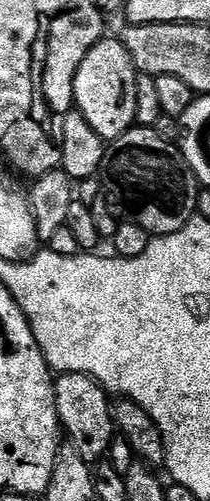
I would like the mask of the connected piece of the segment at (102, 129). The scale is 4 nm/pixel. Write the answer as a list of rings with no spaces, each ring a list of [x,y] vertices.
[[[106,36],[95,43],[91,51],[79,63],[77,74],[73,80],[73,103],[76,112],[91,123],[95,135],[108,143],[116,137],[122,137],[135,125],[135,83],[137,68],[133,65],[131,55],[127,55],[127,47],[116,36]]]

